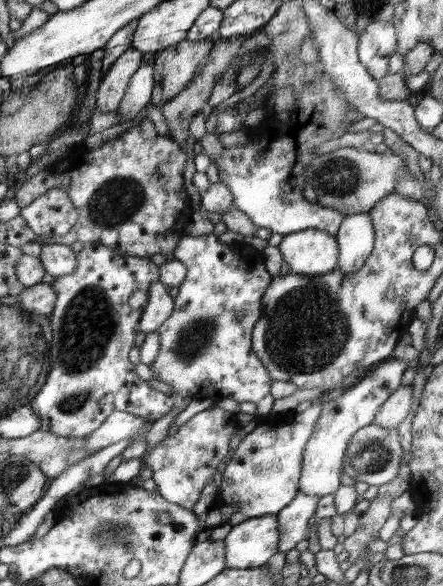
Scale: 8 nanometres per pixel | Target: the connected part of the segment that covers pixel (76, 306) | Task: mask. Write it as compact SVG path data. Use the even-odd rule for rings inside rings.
M99 243L85 244L82 251L77 255L77 268L71 275L57 277L56 281L51 283L57 292L56 304L50 316L49 323L52 329L52 346L49 352L49 371L43 384L43 387L35 394L35 397L28 403L36 416L40 419L40 429L56 433L63 437L80 437L91 435L96 429L99 429L104 421L109 417L110 413L115 411L125 411L127 413L147 418L148 421L154 421L161 417L165 417L167 413L172 411L172 407L178 399L169 394L155 390L149 382L142 380L135 372L134 365L129 361L129 351L135 346L135 335L139 330L139 320L143 314L143 307L147 305L150 287L152 283L160 281L159 267L153 263L150 258L134 257L131 255L117 253L115 249L109 249Z

